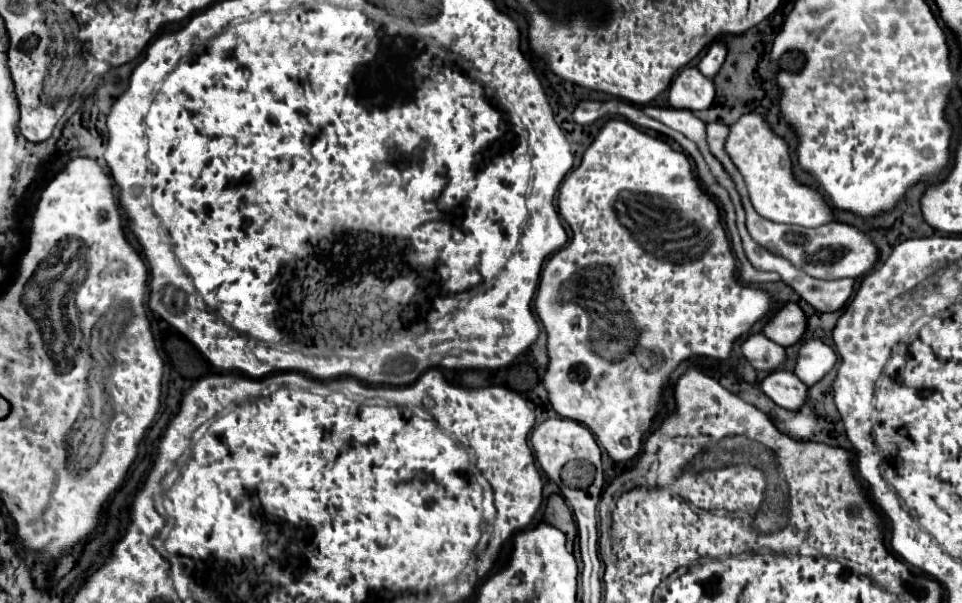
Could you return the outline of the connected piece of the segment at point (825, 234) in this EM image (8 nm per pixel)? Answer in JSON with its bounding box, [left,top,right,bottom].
[707,124,879,280]

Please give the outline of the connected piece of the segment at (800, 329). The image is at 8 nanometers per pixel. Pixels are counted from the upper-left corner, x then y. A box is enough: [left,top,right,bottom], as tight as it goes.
[763,302,807,348]

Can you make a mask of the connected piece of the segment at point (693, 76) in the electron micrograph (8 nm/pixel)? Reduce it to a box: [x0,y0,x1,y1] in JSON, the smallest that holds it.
[669,68,715,110]

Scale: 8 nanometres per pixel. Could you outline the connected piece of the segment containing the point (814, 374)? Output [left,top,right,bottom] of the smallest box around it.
[795,340,837,386]

